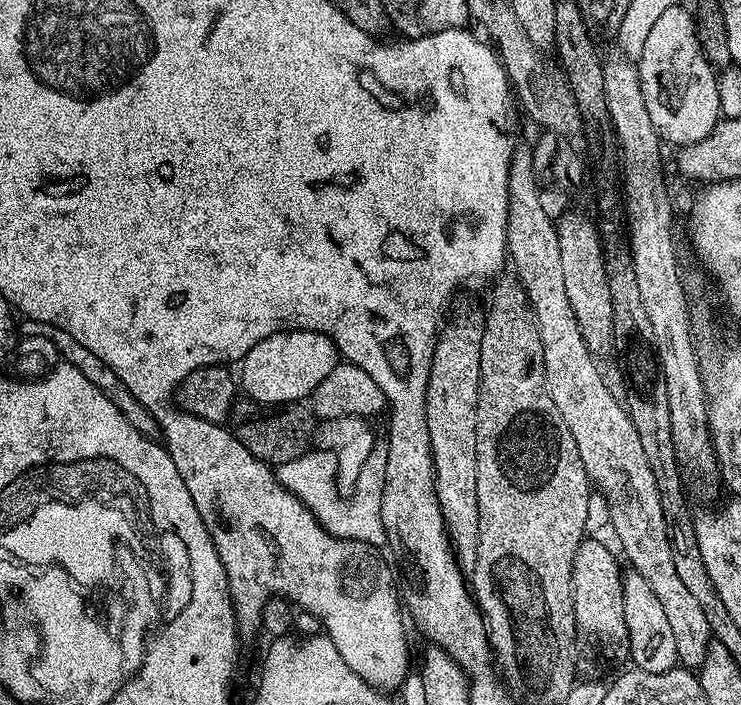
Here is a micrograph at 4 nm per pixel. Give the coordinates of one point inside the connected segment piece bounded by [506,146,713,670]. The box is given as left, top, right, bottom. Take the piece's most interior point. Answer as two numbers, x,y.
608,443

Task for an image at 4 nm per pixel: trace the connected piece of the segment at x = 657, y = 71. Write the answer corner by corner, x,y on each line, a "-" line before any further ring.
669,6
659,13
660,16
648,28
644,36
644,45
640,48
640,81
642,82
642,98
646,98
646,110
650,114
650,122
654,122
656,133
665,145
676,144
683,146
698,142
714,130
714,126
720,123
720,103
718,102
717,75
715,69
708,61
708,55
704,53
704,47
700,45
700,39
696,33
696,21
693,13
684,8

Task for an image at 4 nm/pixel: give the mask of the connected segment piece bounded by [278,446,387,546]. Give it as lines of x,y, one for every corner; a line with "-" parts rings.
377,446
367,452
359,461
360,469
356,472
356,492
349,498
348,504
336,504
336,460
337,453
309,450
295,464
279,465
278,475
281,484
292,492
315,514
317,520
340,538
345,534
347,539
366,542
373,546
385,543
386,537
382,524
382,492
386,479
387,450

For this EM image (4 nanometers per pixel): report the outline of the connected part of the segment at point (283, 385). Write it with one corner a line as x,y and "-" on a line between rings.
275,332
270,338
262,338
250,354
246,354
239,365
238,384
243,395
250,400
257,400
259,404
295,404
311,397
312,392
334,370
338,363
336,344
324,332

